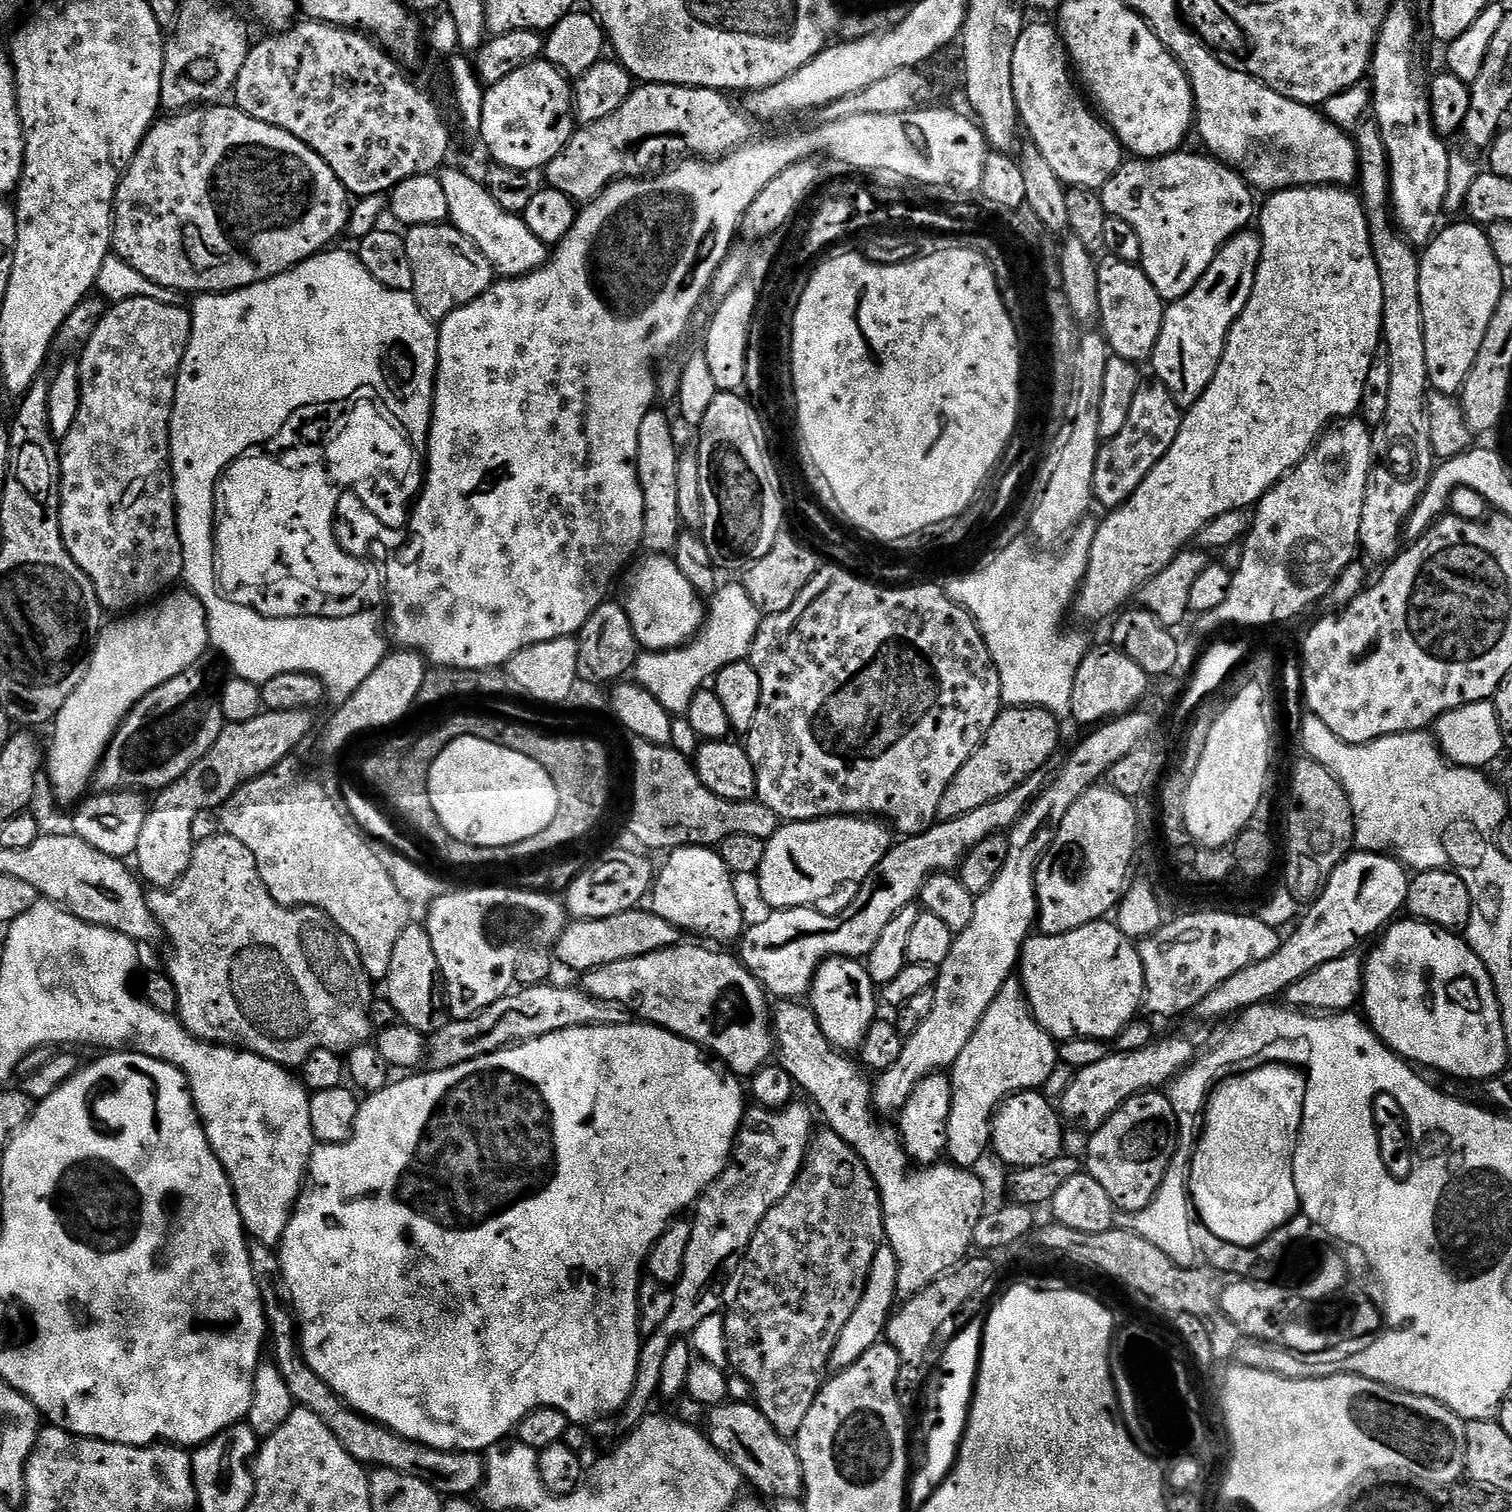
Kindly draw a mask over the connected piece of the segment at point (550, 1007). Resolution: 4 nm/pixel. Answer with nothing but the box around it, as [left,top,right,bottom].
[426,982,626,1072]

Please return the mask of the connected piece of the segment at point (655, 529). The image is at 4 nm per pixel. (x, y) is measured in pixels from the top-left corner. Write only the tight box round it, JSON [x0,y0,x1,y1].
[636,410,682,554]

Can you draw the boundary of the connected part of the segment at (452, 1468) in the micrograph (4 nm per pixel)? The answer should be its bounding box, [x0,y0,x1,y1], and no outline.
[248,1240,484,1498]

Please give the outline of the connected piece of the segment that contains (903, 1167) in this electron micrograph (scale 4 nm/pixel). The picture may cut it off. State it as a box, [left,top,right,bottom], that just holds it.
[770,998,986,1301]

